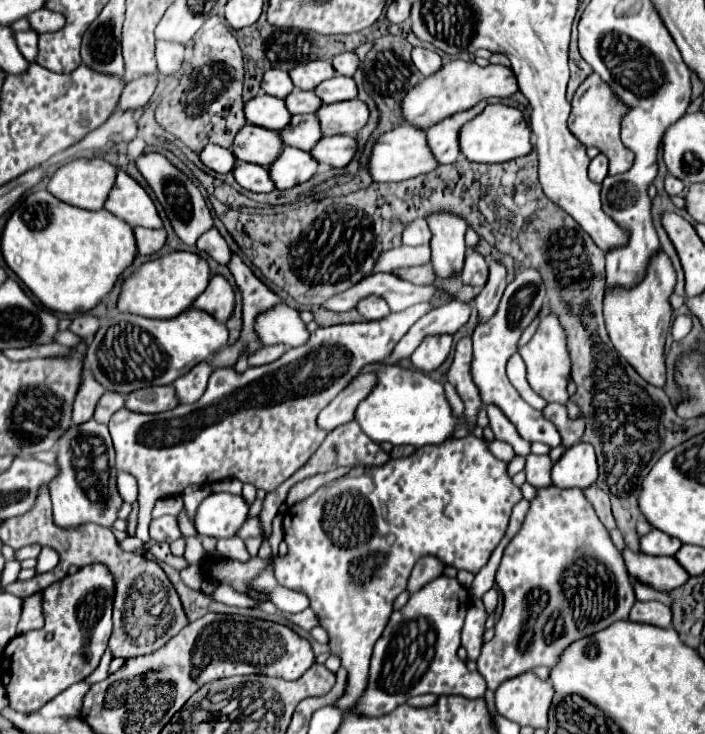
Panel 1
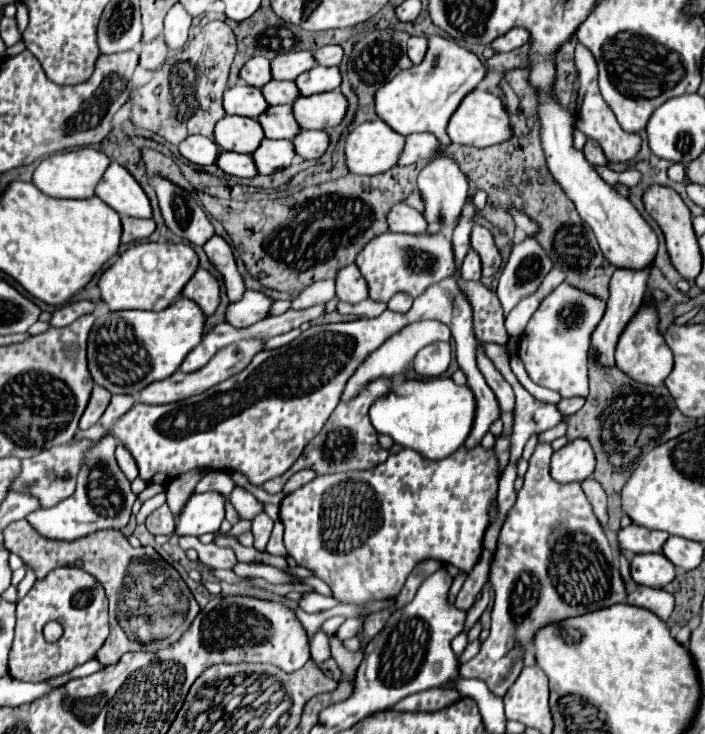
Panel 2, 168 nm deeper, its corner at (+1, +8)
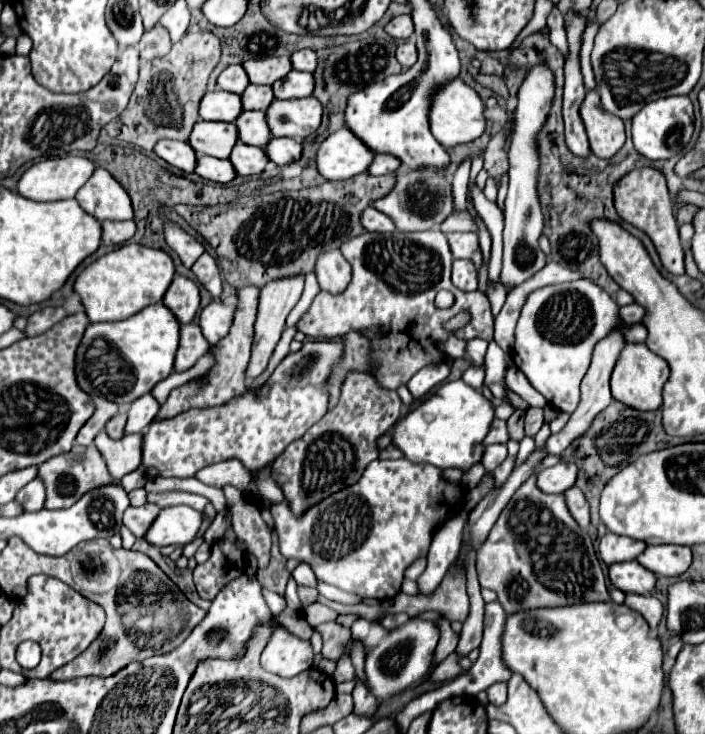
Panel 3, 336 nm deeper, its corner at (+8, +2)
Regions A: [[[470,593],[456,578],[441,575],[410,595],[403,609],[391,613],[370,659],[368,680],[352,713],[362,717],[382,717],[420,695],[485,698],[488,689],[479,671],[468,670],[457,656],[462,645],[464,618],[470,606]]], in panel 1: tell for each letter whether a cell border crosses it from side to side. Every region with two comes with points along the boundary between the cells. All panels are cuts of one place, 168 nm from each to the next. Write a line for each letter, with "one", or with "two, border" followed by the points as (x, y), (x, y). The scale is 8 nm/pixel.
A: one

